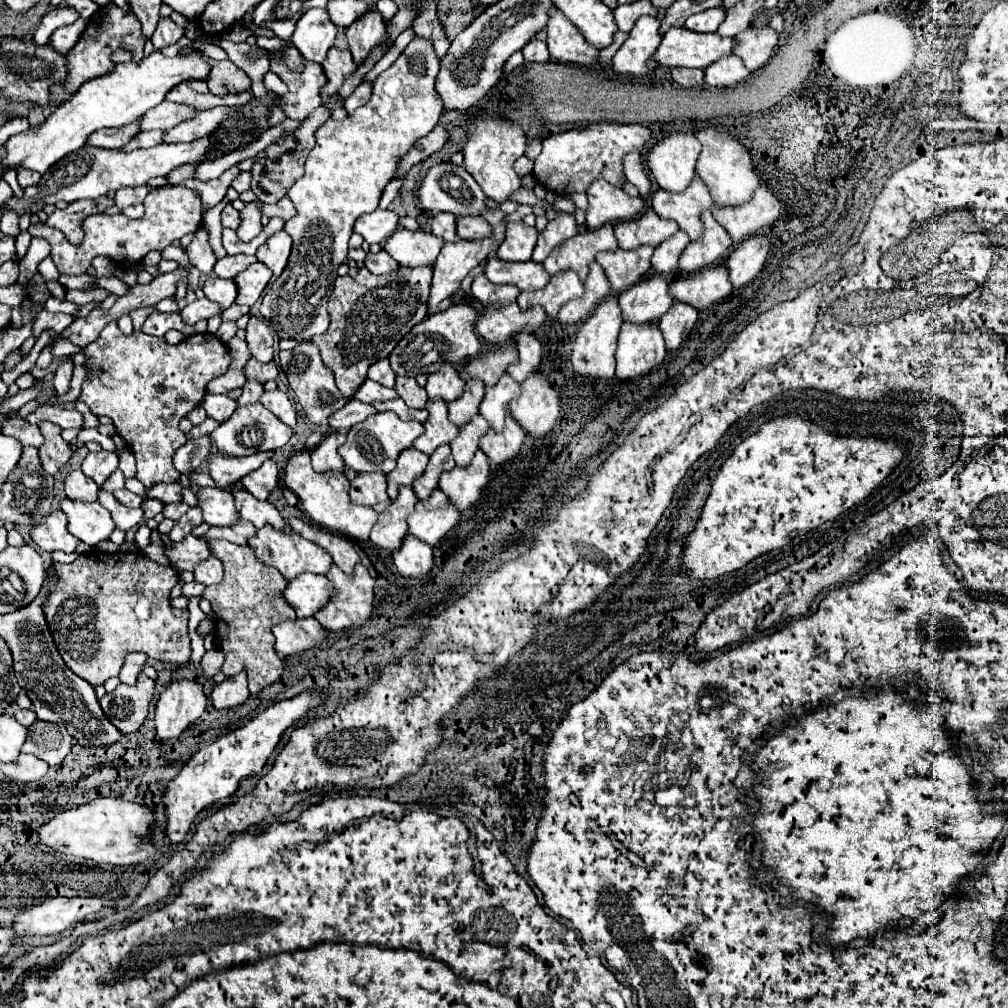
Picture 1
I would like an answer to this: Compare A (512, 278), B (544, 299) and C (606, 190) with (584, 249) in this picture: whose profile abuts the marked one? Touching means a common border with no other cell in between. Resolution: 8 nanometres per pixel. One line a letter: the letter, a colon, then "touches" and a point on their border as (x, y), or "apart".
A: touches (546, 270)
B: touches (570, 270)
C: touches (599, 228)

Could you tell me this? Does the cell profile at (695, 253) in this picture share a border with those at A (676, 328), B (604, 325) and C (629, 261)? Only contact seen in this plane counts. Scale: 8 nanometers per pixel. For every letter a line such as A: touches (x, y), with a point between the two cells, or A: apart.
A: apart
B: apart
C: apart

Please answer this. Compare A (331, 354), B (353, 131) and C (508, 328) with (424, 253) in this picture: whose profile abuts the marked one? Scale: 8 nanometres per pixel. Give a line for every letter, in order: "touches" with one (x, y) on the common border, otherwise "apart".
A: touches (417, 266)
B: apart
C: apart

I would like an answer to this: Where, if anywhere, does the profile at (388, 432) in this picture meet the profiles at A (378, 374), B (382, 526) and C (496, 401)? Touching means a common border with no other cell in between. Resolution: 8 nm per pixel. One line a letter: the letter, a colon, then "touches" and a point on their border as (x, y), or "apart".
A: apart
B: apart
C: apart

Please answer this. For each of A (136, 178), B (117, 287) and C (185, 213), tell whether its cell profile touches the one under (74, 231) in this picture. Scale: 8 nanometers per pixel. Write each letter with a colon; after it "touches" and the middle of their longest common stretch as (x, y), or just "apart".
A: touches (87, 198)
B: apart
C: touches (81, 229)

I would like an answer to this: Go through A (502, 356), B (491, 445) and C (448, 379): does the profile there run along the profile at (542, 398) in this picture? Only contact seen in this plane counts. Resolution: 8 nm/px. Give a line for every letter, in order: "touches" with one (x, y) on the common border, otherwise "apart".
A: apart
B: touches (517, 423)
C: apart

